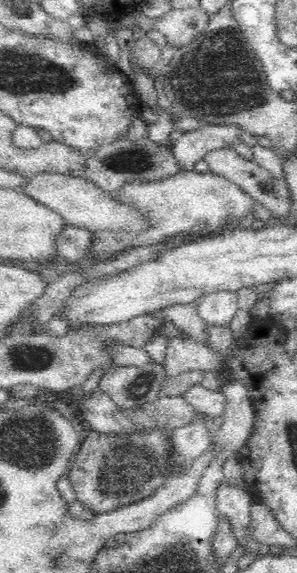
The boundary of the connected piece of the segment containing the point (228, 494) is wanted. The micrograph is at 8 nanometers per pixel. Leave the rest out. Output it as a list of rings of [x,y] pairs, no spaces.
[[[221,483],[216,491],[217,513],[223,515],[235,532],[237,545],[245,550],[245,554],[274,553],[277,550],[271,545],[257,543],[254,539],[248,539],[248,525],[251,523],[250,505],[252,504],[252,494],[242,485],[227,486]]]

